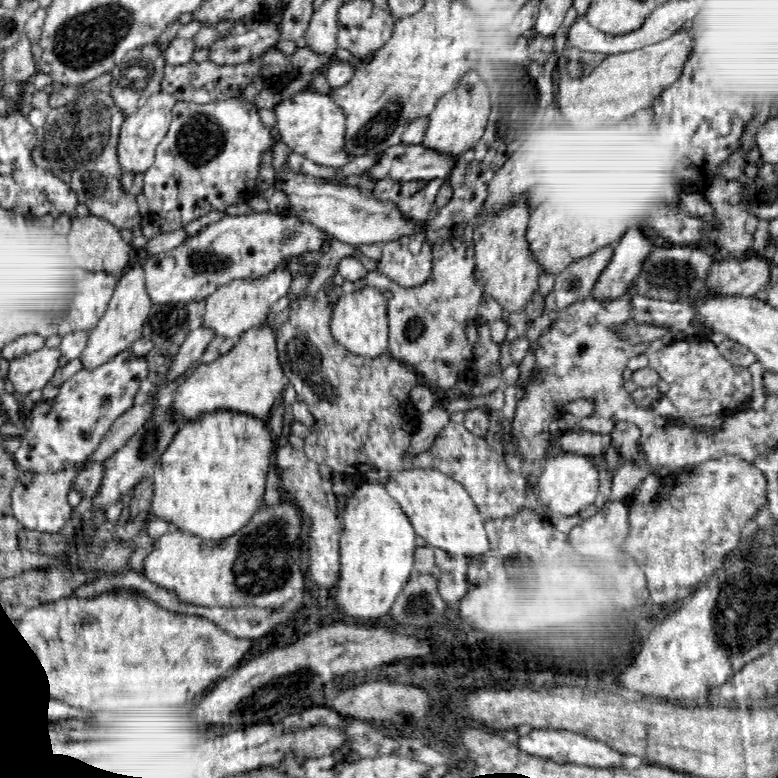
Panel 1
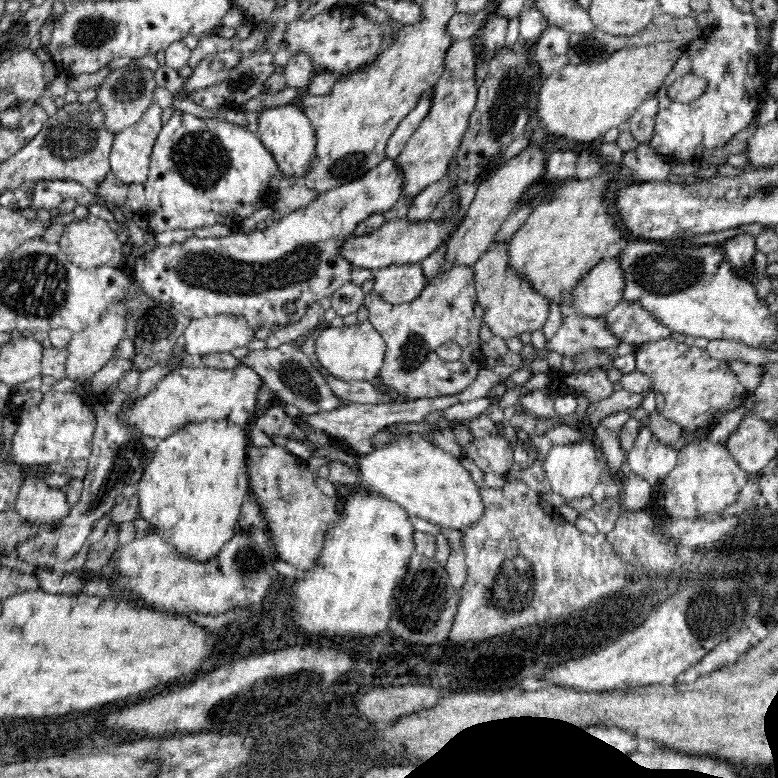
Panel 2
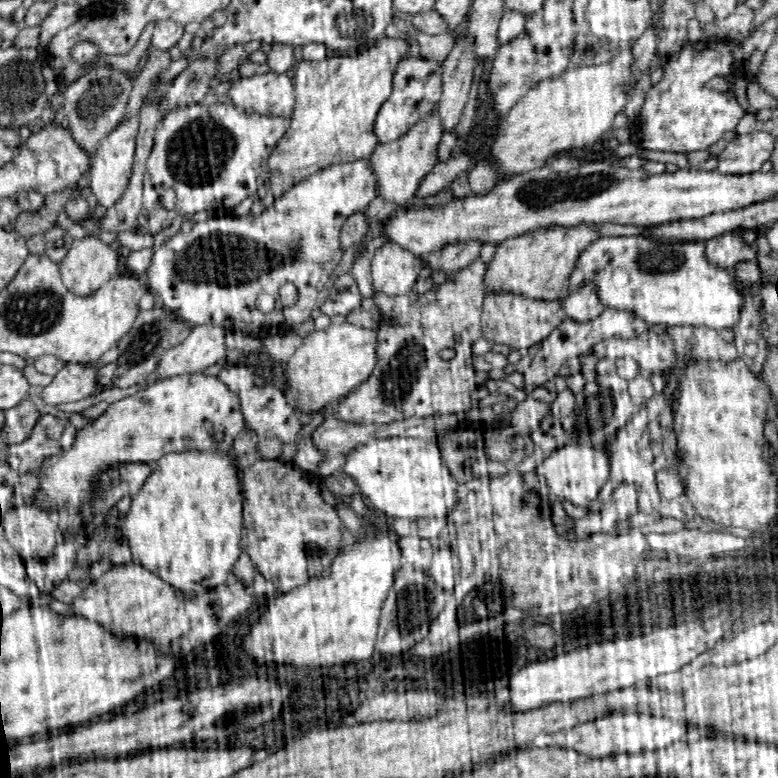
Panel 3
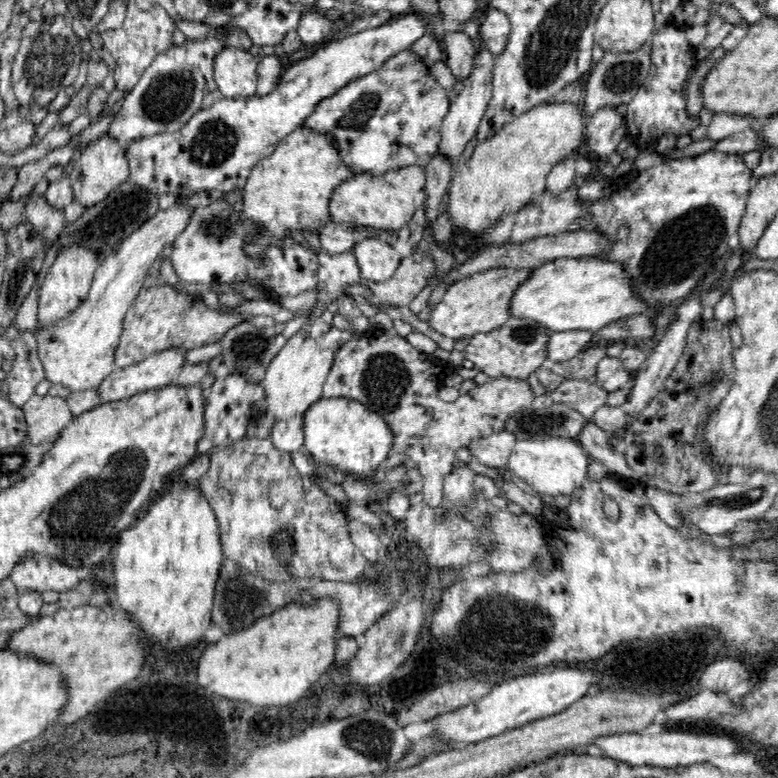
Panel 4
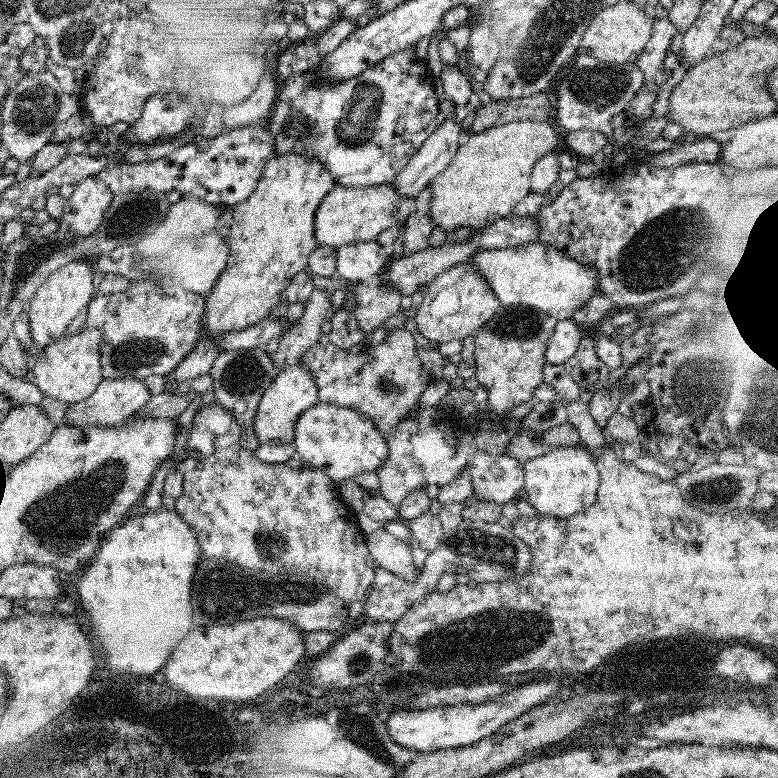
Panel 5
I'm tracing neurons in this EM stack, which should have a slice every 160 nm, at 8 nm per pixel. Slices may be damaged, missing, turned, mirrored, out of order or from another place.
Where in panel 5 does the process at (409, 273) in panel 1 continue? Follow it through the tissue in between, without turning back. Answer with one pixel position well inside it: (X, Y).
(362, 263)

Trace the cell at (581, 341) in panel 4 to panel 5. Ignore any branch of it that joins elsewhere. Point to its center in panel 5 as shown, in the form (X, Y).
(566, 339)

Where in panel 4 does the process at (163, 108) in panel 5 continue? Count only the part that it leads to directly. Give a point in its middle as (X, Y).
(174, 88)

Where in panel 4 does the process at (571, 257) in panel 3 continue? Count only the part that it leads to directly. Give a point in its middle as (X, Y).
(478, 307)

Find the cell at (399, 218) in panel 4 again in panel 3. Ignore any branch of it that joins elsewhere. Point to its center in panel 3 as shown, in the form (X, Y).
(399, 167)

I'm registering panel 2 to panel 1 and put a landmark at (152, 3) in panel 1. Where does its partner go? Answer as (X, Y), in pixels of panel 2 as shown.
(156, 8)

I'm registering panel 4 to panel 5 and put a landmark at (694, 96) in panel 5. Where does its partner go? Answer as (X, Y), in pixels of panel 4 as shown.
(698, 92)

